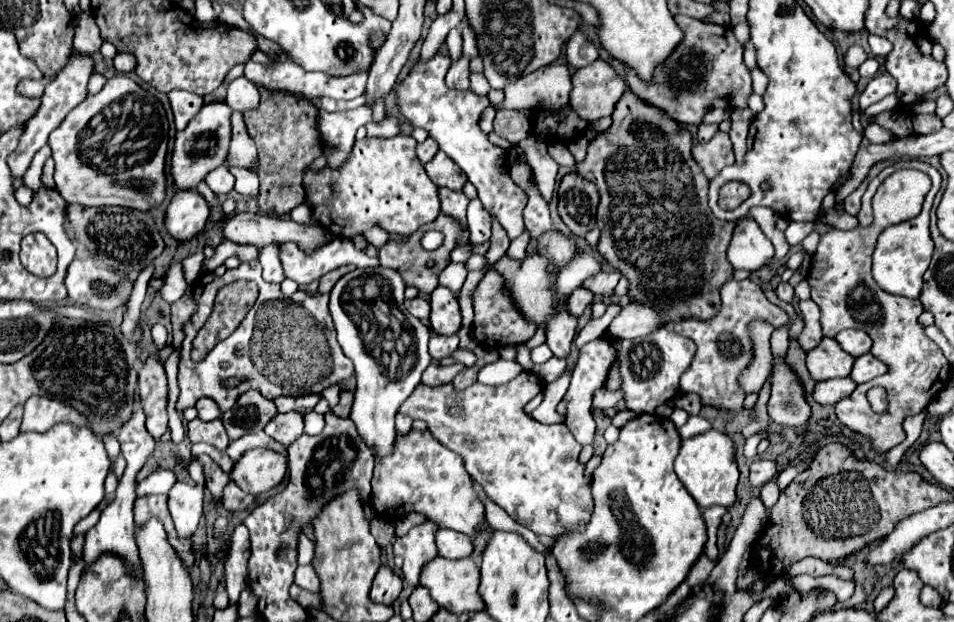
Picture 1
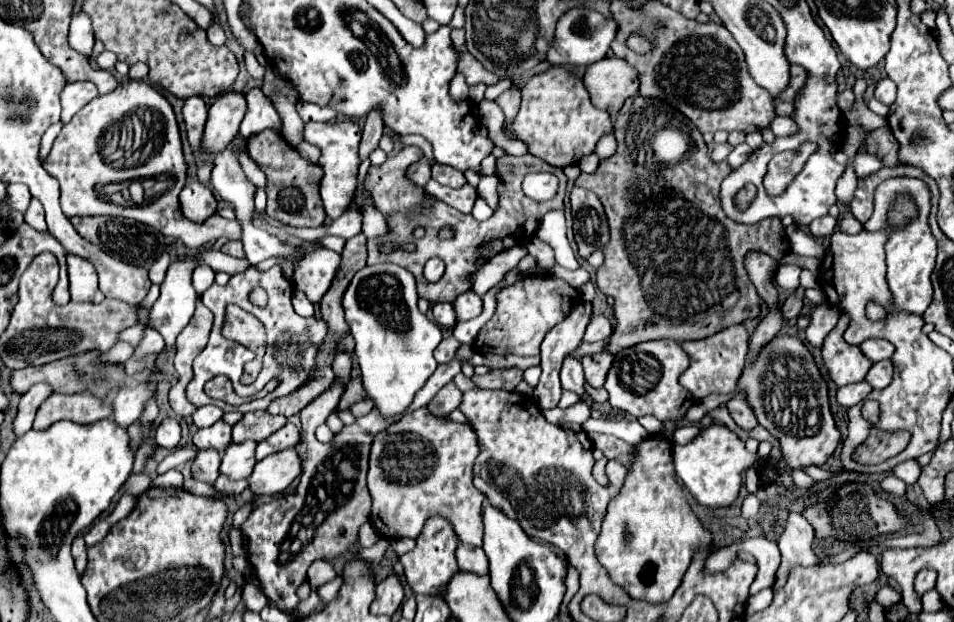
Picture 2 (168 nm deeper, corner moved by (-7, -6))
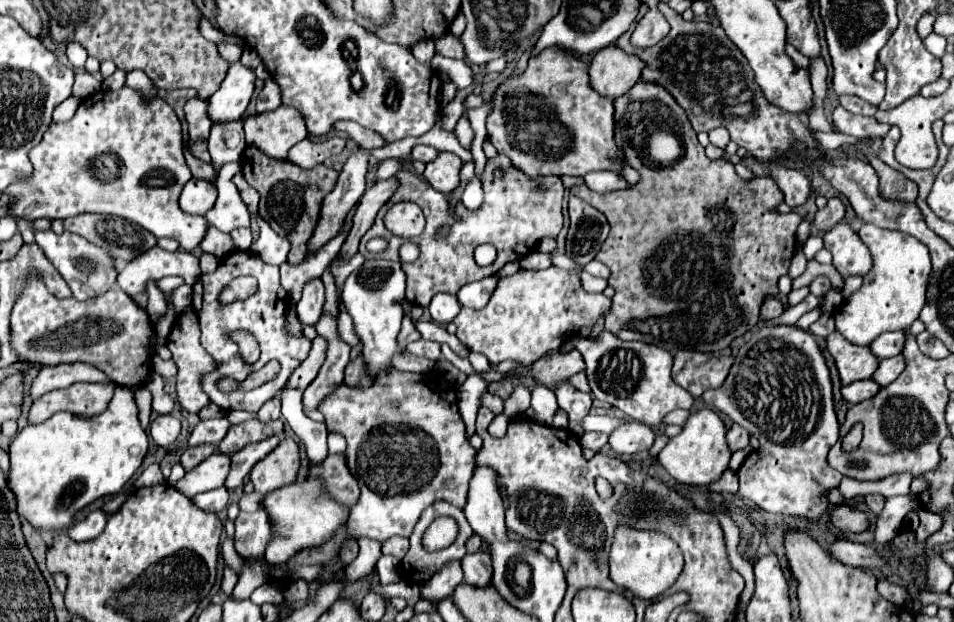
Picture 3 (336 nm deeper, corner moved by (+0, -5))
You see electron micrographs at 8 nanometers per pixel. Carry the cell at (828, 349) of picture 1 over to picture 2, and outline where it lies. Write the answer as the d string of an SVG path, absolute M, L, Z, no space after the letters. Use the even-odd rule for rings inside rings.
M841 313L841 319L835 325L835 331L831 331L831 335L827 335L827 339L823 343L825 367L831 375L831 379L839 387L863 381L873 365L873 361L867 359L857 345L851 345L843 339L843 333L849 327L849 323L851 323L849 315Z

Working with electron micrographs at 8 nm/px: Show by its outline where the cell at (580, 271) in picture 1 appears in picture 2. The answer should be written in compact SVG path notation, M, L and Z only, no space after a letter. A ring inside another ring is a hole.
M549 211L537 231L537 237L541 241L545 241L547 245L551 245L553 253L555 253L555 261L565 267L565 269L577 269L579 263L571 251L571 245L567 241L565 235L565 217L563 211Z

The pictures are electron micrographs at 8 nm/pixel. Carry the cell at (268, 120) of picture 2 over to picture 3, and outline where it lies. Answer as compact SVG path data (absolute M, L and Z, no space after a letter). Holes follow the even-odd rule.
M278 106L270 112L250 114L244 118L246 142L264 150L272 158L286 160L288 150L308 136L304 118L292 106Z

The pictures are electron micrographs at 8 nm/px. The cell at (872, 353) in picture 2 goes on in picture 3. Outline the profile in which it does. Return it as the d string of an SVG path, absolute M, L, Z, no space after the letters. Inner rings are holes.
M904 332L880 334L880 338L876 338L876 342L872 342L872 346L870 346L872 354L876 354L876 358L880 358L880 360L898 356L902 352L902 348L904 348Z

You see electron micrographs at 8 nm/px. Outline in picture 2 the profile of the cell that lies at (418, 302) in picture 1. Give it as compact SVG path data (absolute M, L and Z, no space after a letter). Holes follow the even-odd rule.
M435 303L435 305L431 307L431 311L433 311L435 323L437 323L439 327L453 327L453 325L457 323L453 303Z

